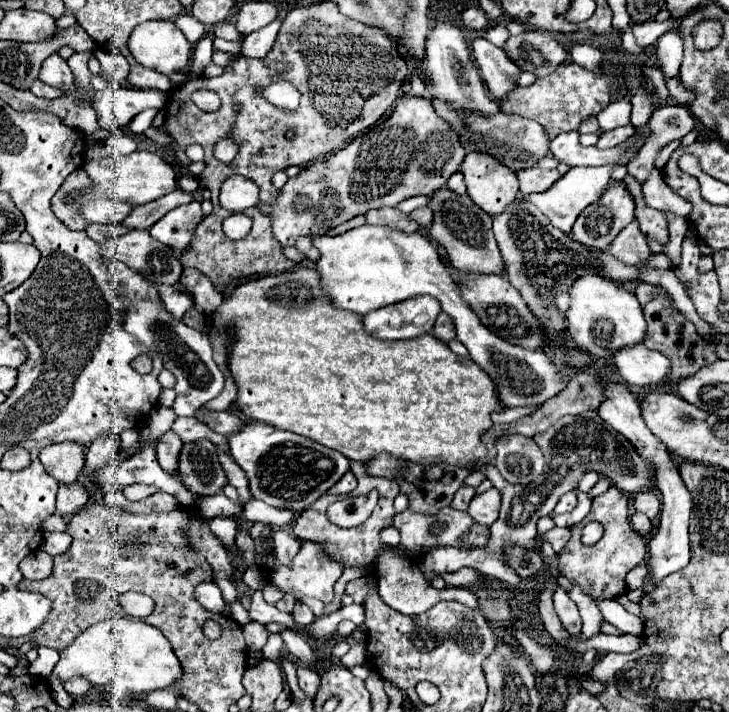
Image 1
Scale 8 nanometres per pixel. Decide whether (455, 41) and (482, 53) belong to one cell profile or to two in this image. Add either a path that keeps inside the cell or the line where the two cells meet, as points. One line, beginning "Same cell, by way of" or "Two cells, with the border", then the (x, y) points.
Two cells, with the border (469, 42), (472, 59), (479, 69), (482, 81), (486, 83), (488, 93), (497, 102)

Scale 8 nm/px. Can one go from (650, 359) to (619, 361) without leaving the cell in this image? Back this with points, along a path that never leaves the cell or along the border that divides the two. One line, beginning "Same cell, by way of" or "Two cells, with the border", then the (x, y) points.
Same cell, by way of (637, 367)

